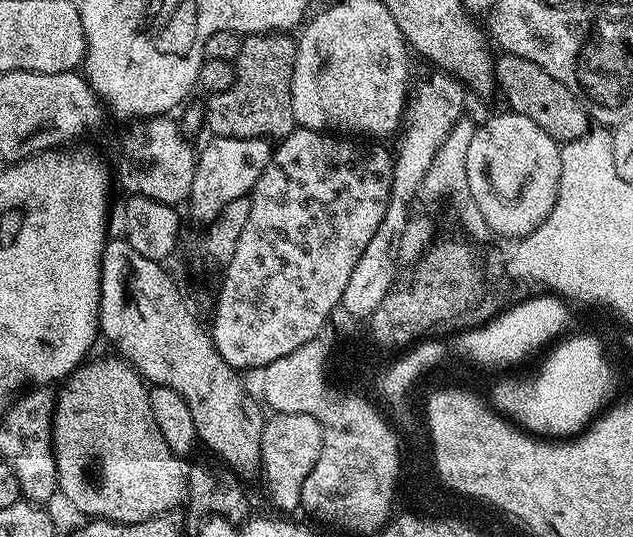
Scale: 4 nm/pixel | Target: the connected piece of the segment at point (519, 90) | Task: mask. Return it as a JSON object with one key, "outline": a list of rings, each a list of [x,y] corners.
{"outline":[[[502,52],[495,60],[496,88],[500,90],[512,112],[532,119],[546,134],[560,143],[580,138],[591,127],[590,118],[579,101],[563,83],[558,83],[551,75],[532,63],[512,53]]]}

